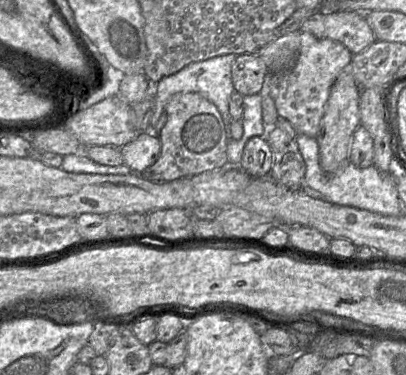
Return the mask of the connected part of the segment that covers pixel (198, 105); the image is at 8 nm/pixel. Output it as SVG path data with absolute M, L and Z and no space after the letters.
M197 92L176 93L165 106L167 121L159 134L161 153L158 160L140 175L154 182L170 182L176 179L191 177L220 169L227 163L227 136L222 116L217 107L207 98Z

